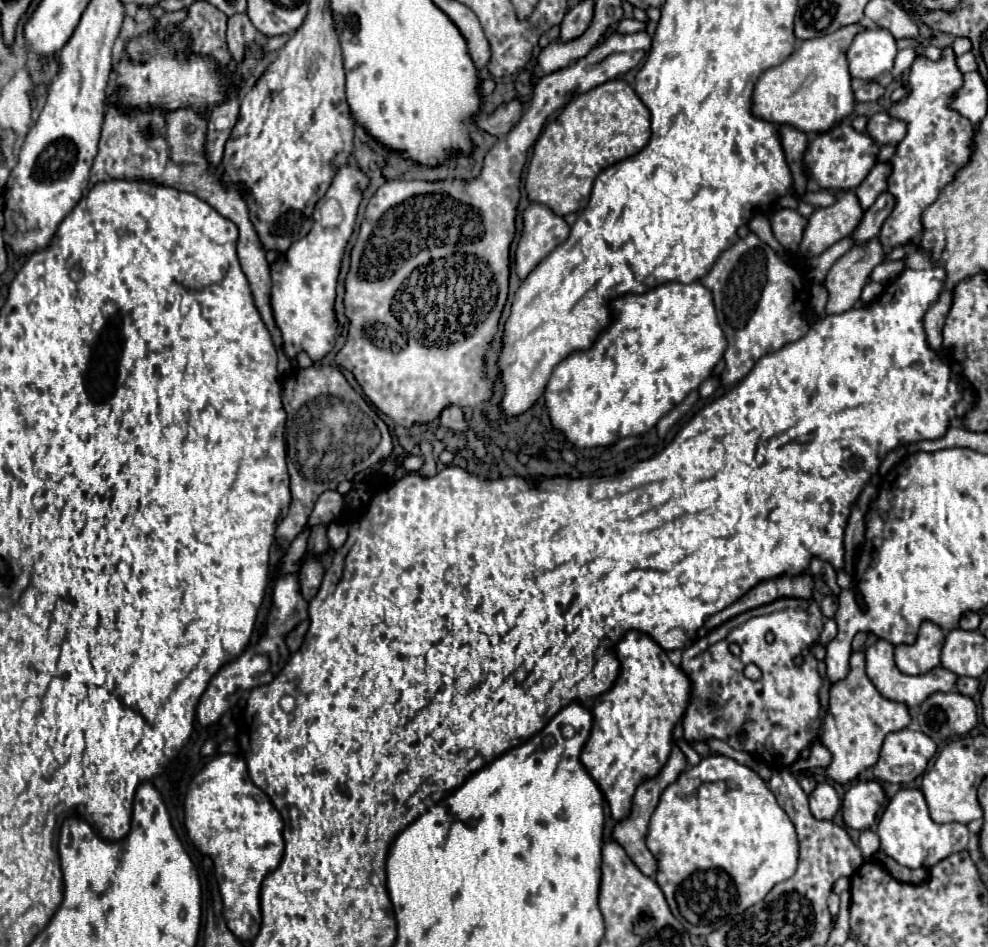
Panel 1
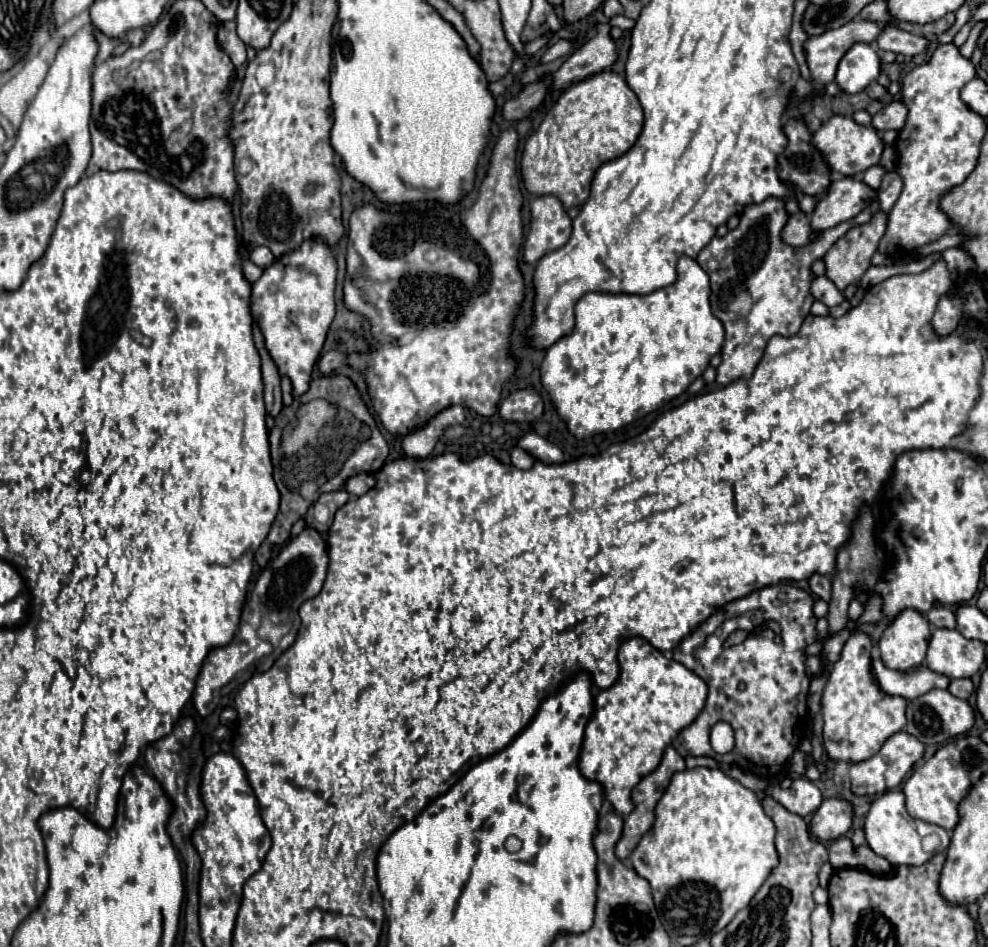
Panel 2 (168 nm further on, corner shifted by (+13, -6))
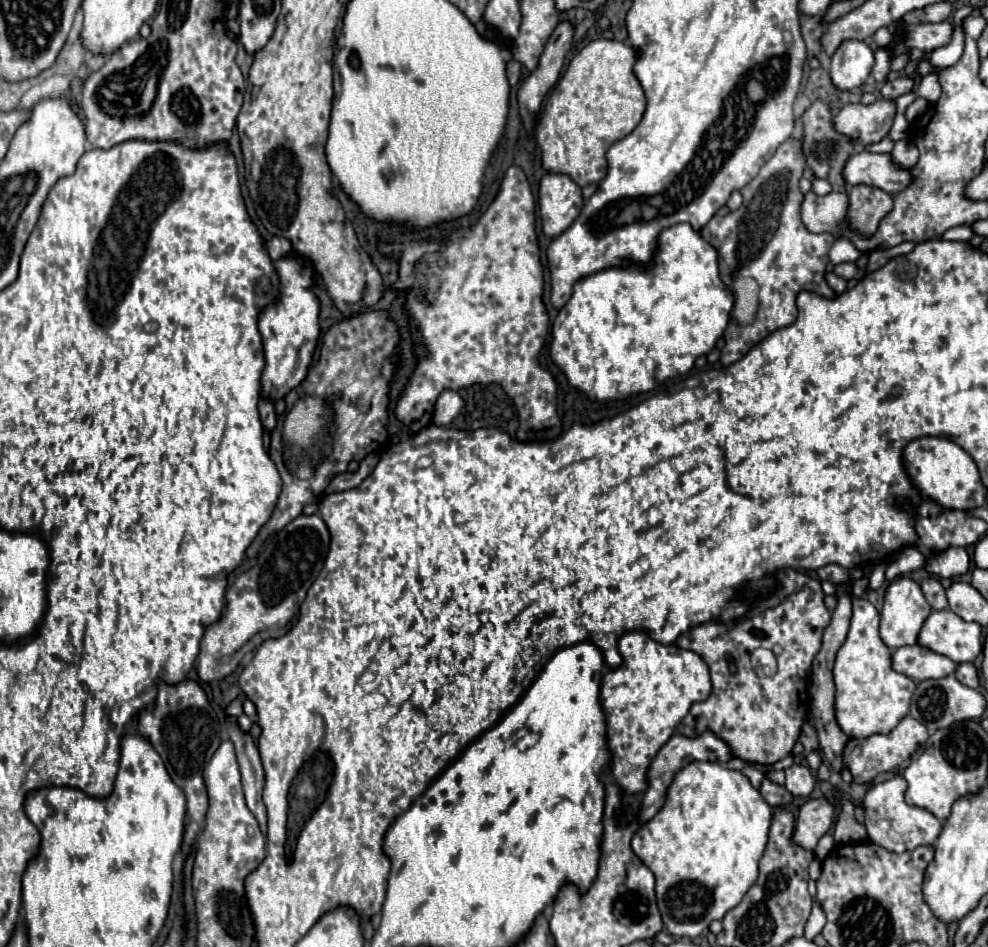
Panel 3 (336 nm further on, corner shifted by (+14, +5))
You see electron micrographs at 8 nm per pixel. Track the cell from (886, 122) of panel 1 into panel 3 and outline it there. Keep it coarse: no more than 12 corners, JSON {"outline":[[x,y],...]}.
{"outline":[[906,76],[886,80],[882,96],[896,100],[912,92],[914,78]]}

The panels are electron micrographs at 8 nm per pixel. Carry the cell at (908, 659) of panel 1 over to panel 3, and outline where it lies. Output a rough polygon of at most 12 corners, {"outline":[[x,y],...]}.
{"outline":[[896,578],[884,592],[880,638],[918,640],[932,612],[920,584]]}

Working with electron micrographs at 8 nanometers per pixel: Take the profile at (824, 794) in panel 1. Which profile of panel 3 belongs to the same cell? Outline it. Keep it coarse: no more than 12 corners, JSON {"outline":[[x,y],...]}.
{"outline":[[802,764],[786,768],[786,788],[808,796],[814,788],[810,770]]}

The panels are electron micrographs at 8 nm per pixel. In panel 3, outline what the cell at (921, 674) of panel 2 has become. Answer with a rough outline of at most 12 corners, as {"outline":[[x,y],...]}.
{"outline":[[922,644],[894,650],[894,670],[916,682],[956,672],[948,656]]}

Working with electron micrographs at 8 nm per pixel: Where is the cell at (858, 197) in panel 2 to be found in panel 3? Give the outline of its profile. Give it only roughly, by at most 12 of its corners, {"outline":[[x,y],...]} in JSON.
{"outline":[[862,150],[846,162],[848,184],[898,194],[912,172],[892,154]]}

